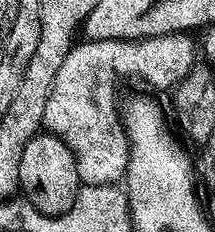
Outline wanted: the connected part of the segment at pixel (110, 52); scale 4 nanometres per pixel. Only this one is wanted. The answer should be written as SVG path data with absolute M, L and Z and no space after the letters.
M188 33L160 34L154 38L136 40L103 40L102 42L82 41L67 52L67 60L55 75L55 84L51 88L51 100L47 100L47 112L43 123L48 133L56 134L64 140L67 148L75 156L75 164L79 168L79 176L86 186L111 186L120 183L129 166L129 137L126 123L121 123L117 115L117 77L125 78L130 74L133 78L142 78L149 86L157 90L172 91L179 82L194 68L199 58L199 50L193 47Z

